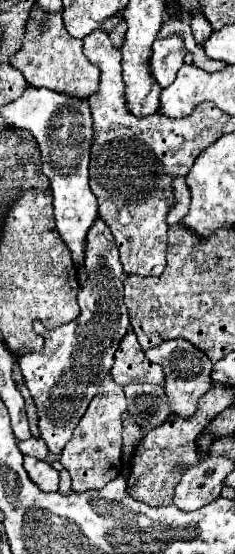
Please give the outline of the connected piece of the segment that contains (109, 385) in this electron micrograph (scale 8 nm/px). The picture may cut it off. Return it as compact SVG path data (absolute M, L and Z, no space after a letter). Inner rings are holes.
M110 375L100 383L96 397L90 401L88 411L80 419L76 431L72 433L72 439L60 453L62 467L72 477L72 487L78 493L92 491L104 487L108 481L112 481L120 473L122 465L122 415L126 413L126 397L120 385L112 383Z

